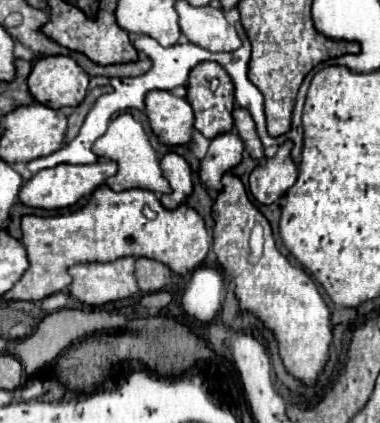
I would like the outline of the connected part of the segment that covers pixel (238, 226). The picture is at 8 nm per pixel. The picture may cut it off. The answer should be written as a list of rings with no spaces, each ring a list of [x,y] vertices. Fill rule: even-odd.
[[[226,174],[222,178],[222,184],[224,184],[224,188],[222,188],[222,192],[218,192],[218,196],[214,200],[214,208],[212,208],[212,214],[216,218],[216,224],[214,224],[214,244],[212,244],[214,254],[216,254],[218,262],[220,262],[220,266],[224,268],[224,272],[228,276],[232,276],[234,282],[236,282],[236,298],[240,300],[240,308],[254,312],[274,332],[274,336],[278,340],[280,356],[282,356],[284,366],[288,368],[288,372],[294,374],[296,378],[304,380],[306,384],[314,384],[318,380],[318,376],[322,374],[322,370],[324,370],[324,364],[328,360],[328,348],[330,348],[330,342],[332,342],[330,310],[324,304],[322,296],[318,294],[318,288],[312,282],[312,278],[306,276],[304,270],[294,268],[288,262],[288,258],[282,256],[276,250],[276,242],[272,238],[270,224],[262,216],[262,212],[250,202],[242,180],[238,176],[234,176],[234,174]],[[256,220],[264,226],[264,254],[258,260],[258,264],[250,264],[246,260],[246,256],[248,256],[248,234],[250,234],[250,230],[252,230],[252,226],[254,226]]]

